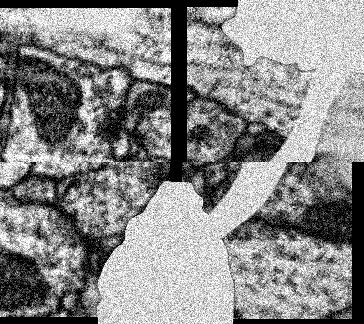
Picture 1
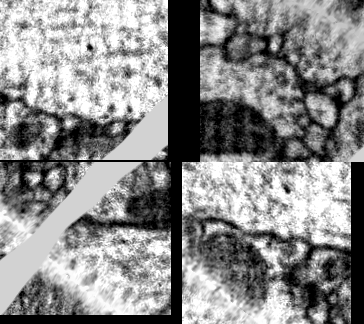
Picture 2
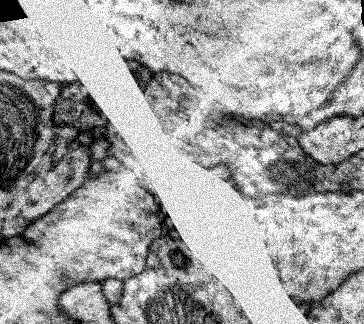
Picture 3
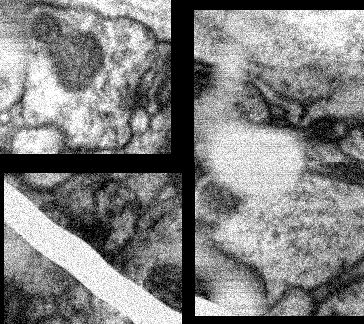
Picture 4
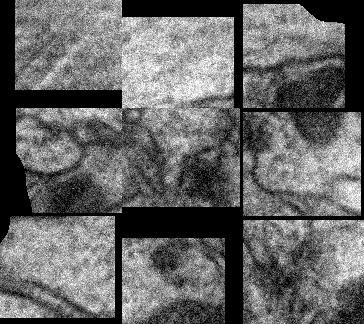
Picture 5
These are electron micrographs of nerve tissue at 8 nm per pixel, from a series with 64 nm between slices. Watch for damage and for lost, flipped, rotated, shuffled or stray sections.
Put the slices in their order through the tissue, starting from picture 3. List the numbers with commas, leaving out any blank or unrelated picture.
3, 2, 1, 5, 4

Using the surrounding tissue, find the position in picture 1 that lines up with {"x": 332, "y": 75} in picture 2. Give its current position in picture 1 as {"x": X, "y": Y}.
{"x": 118, "y": 234}

